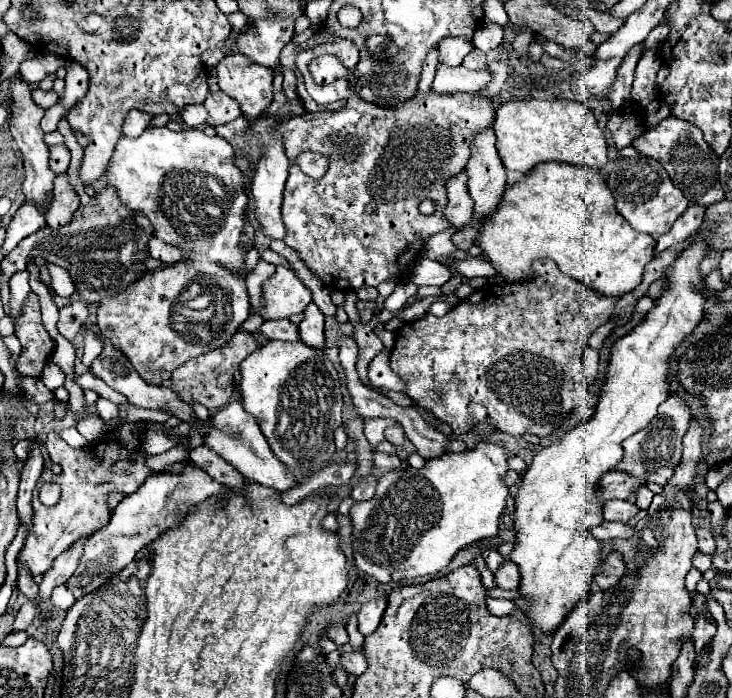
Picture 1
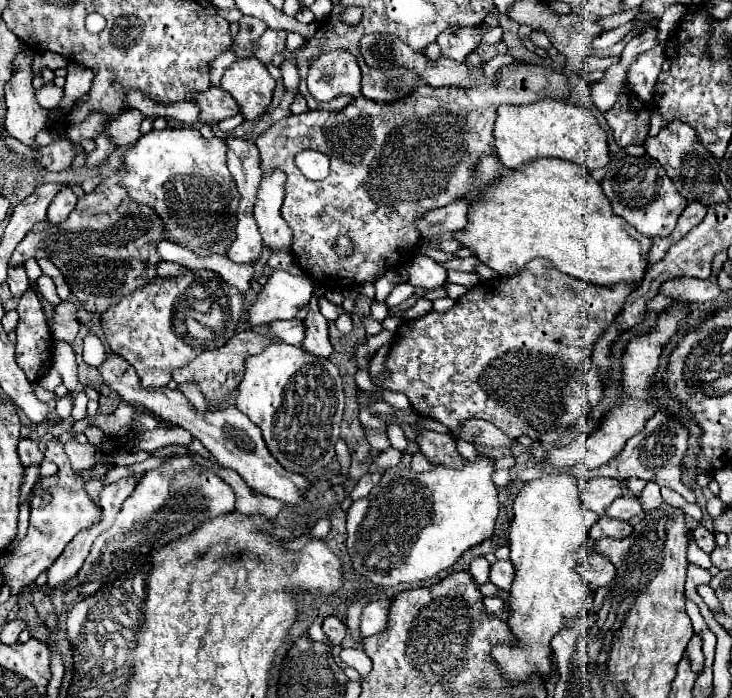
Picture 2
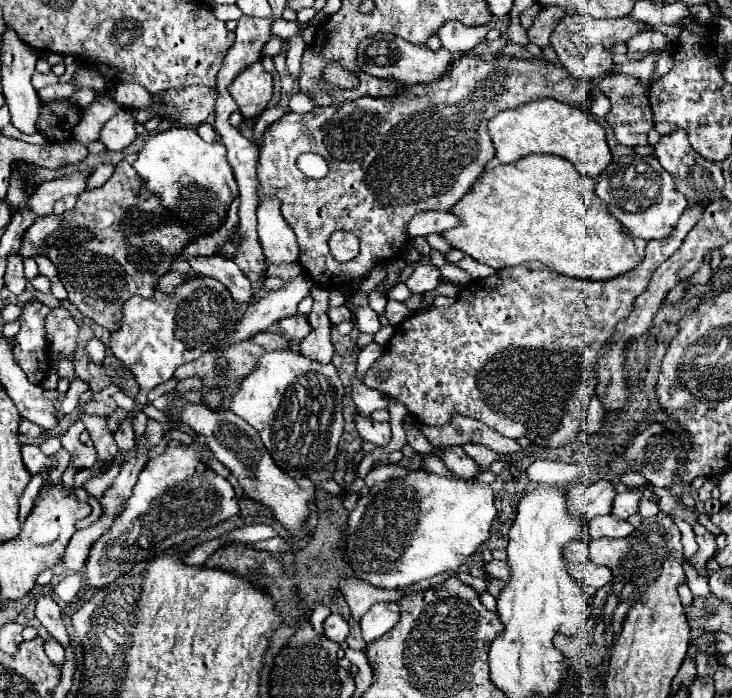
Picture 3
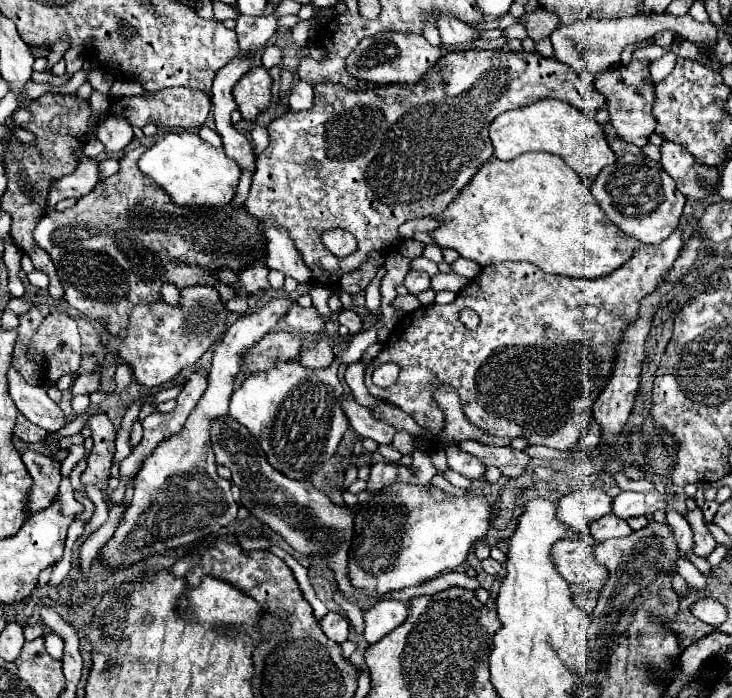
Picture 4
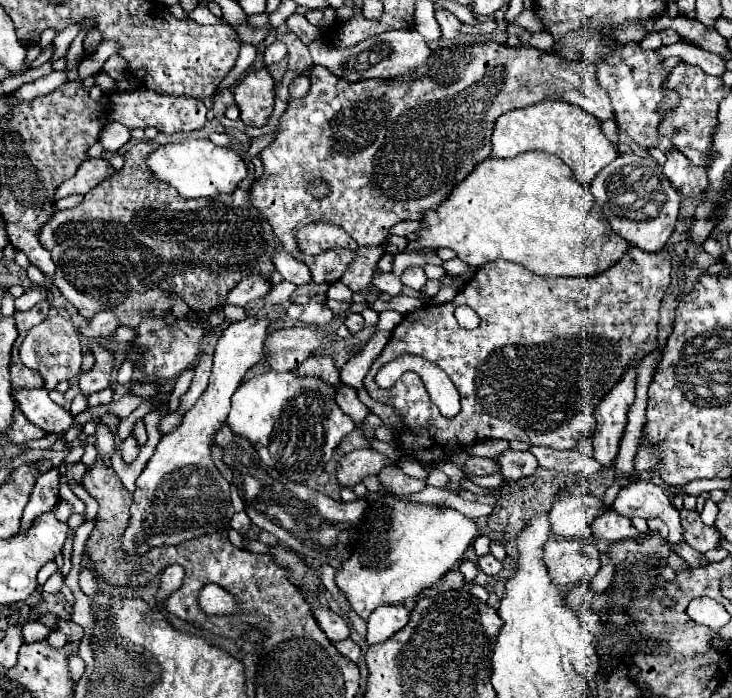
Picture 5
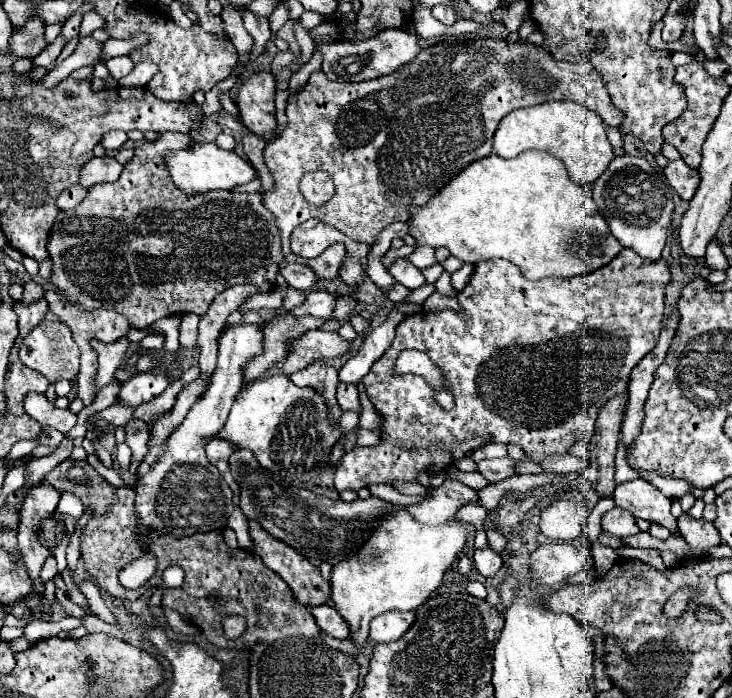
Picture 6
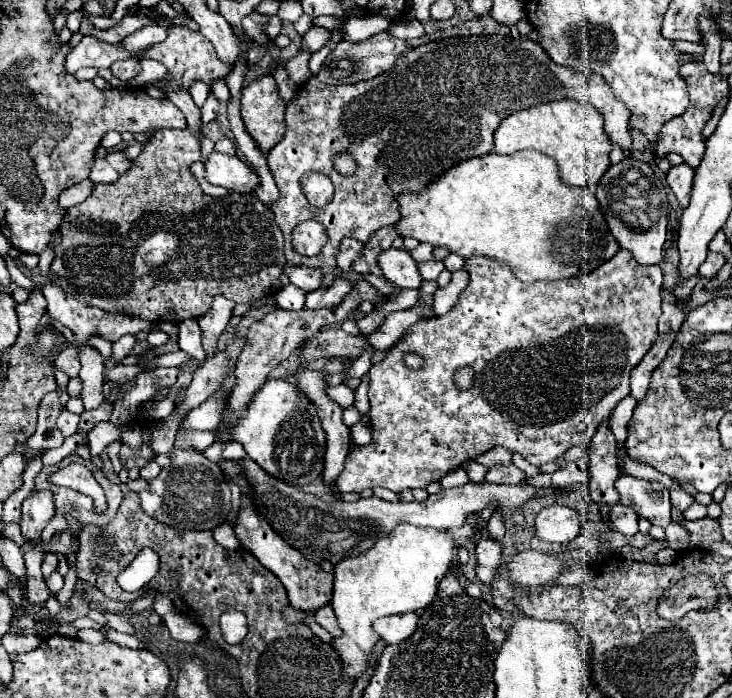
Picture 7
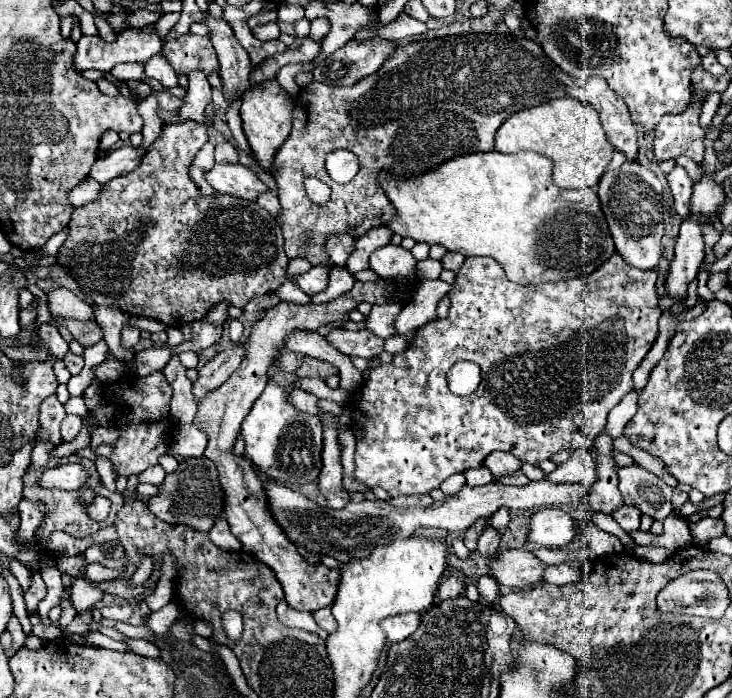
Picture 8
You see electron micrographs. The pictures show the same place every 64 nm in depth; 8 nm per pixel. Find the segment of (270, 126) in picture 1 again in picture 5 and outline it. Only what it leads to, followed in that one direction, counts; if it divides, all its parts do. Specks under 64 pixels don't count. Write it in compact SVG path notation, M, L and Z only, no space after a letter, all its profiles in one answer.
M284 248L280 252L276 252L274 266L282 274L282 278L286 282L292 282L294 286L304 286L304 284L310 284L312 282L312 274L306 268L306 264L294 260L290 254L286 254Z

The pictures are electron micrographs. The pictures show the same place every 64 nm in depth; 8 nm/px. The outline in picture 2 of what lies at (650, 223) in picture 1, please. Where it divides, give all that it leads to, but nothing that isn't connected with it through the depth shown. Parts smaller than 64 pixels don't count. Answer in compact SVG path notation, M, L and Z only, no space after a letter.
M624 156L620 160L614 160L604 170L604 178L600 184L614 212L648 238L668 236L688 204L686 198L676 192L676 186L668 178L666 170L656 160L650 160L650 156Z

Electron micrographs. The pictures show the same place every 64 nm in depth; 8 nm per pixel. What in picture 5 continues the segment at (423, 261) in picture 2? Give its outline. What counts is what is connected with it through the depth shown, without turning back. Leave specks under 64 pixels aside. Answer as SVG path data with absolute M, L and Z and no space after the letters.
M406 268L406 270L402 272L400 280L402 280L404 286L410 286L410 288L414 288L414 290L420 290L420 288L426 284L428 278L426 278L426 274L424 274L422 268Z

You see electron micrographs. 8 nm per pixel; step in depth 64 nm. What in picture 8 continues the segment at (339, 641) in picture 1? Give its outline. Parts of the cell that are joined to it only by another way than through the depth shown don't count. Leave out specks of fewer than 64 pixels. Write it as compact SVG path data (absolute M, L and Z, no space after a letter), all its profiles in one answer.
M322 608L322 610L314 612L314 620L316 620L316 624L318 624L322 630L326 630L328 634L336 632L336 620L334 620L330 608Z

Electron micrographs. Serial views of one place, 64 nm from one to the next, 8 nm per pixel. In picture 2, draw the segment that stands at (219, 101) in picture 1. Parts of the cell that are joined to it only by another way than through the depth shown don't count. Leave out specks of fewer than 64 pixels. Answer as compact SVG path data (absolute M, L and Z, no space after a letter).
M208 88L204 92L194 92L192 102L198 104L200 114L198 120L208 124L208 122L220 122L228 116L238 114L238 104L222 90L222 88Z

